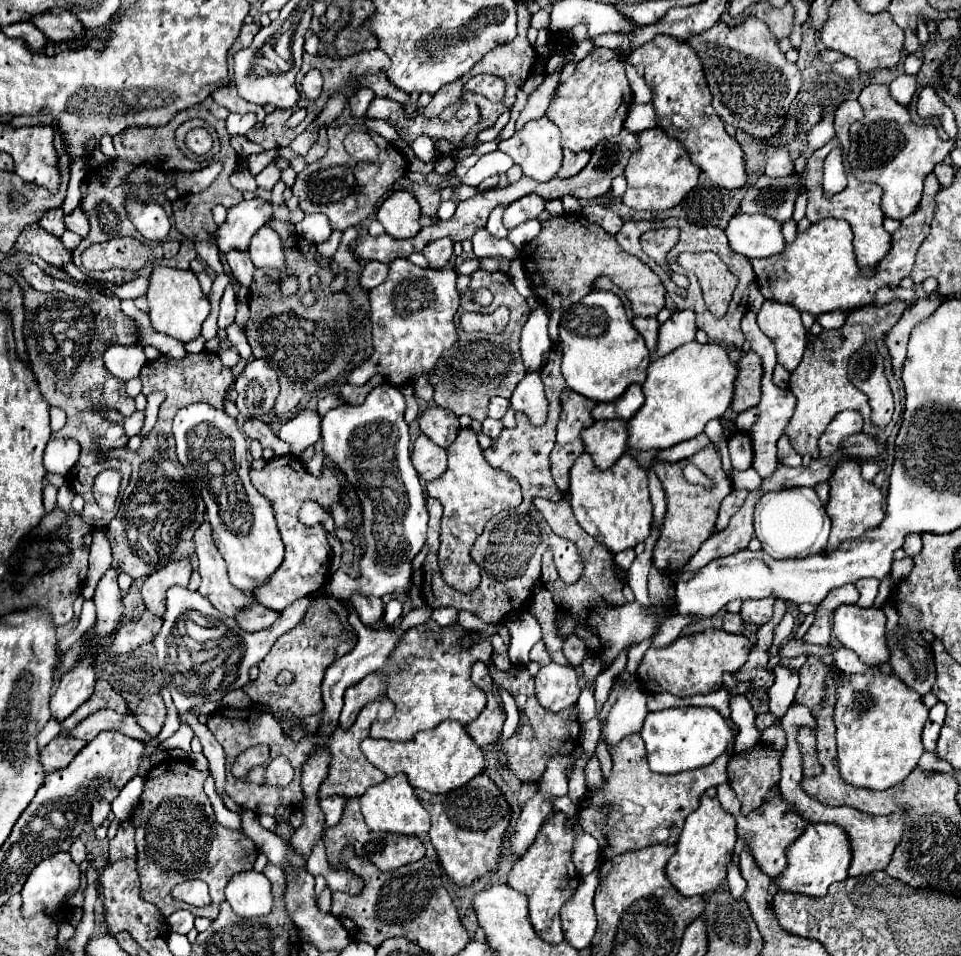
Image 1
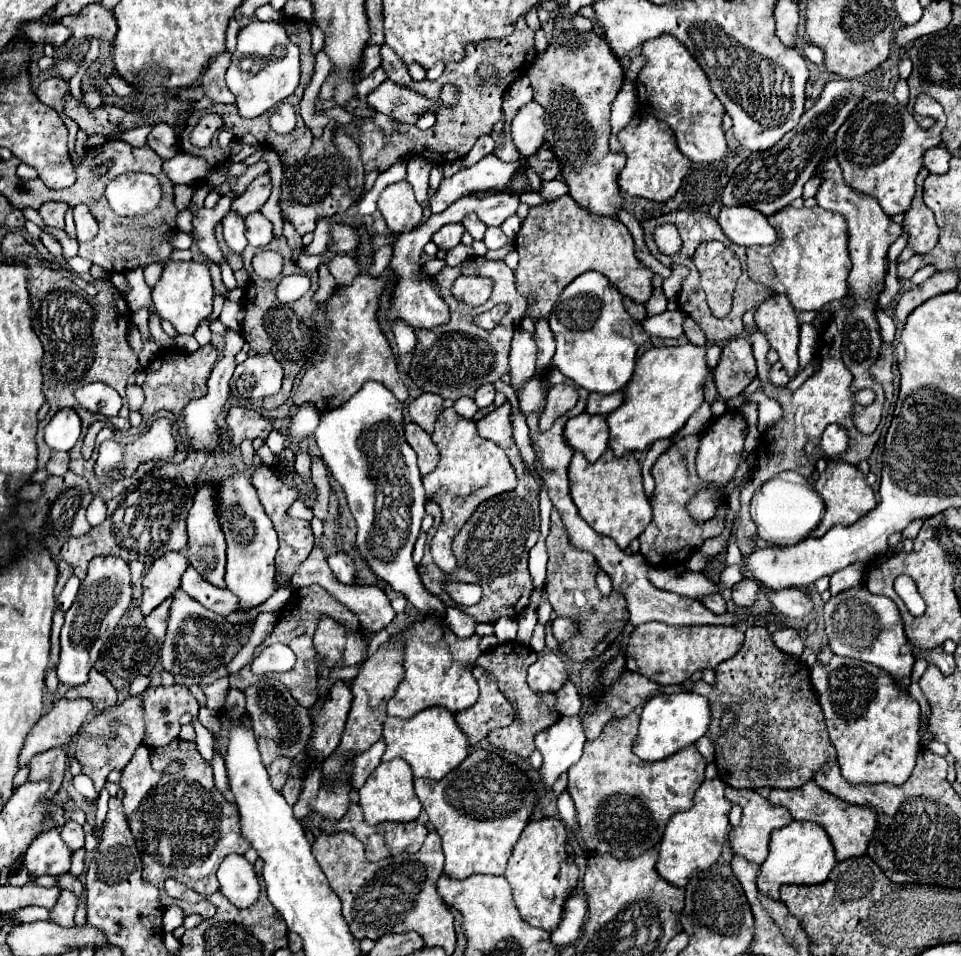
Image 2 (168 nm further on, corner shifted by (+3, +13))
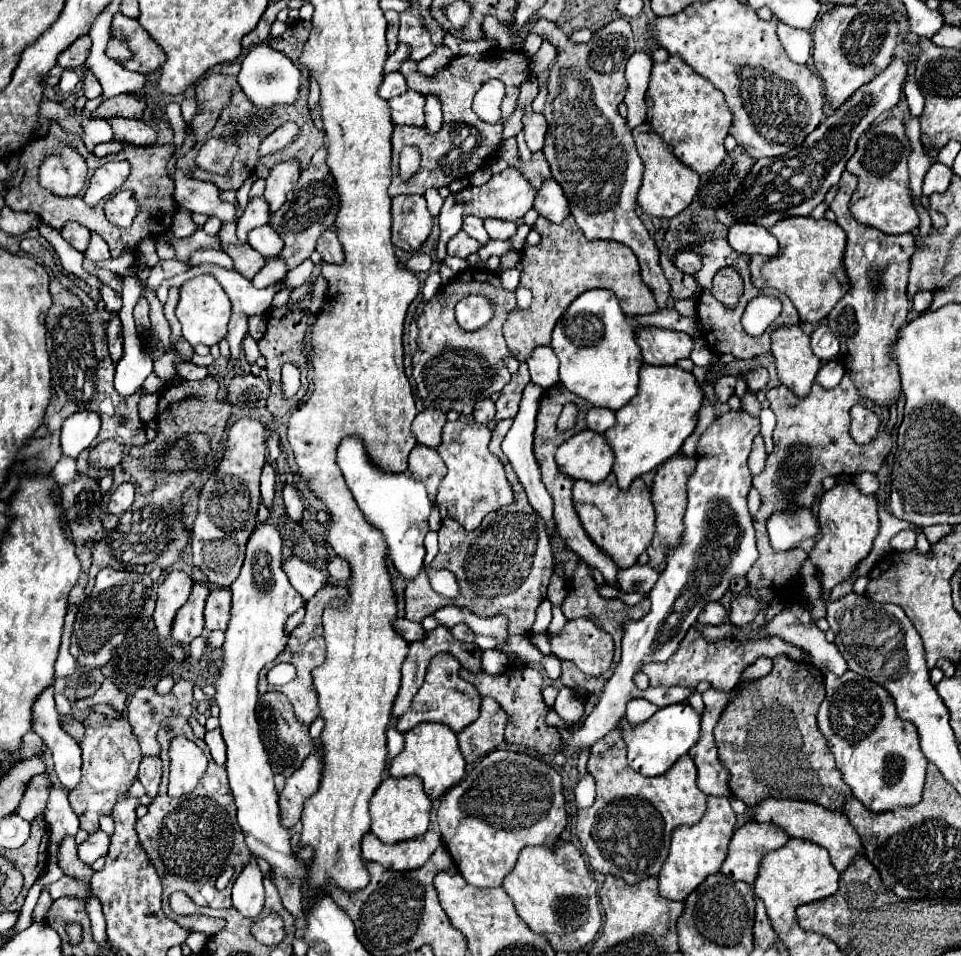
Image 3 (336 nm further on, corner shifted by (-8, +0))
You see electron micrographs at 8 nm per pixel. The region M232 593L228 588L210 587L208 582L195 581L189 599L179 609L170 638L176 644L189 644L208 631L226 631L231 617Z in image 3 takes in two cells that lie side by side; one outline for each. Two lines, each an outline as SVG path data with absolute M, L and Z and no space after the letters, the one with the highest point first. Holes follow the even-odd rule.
M195 581L191 587L189 599L179 609L172 625L170 638L176 644L189 646L189 644L204 633L204 607L211 587L206 583Z
M211 587L204 607L204 629L225 632L231 617L231 603L230 589Z

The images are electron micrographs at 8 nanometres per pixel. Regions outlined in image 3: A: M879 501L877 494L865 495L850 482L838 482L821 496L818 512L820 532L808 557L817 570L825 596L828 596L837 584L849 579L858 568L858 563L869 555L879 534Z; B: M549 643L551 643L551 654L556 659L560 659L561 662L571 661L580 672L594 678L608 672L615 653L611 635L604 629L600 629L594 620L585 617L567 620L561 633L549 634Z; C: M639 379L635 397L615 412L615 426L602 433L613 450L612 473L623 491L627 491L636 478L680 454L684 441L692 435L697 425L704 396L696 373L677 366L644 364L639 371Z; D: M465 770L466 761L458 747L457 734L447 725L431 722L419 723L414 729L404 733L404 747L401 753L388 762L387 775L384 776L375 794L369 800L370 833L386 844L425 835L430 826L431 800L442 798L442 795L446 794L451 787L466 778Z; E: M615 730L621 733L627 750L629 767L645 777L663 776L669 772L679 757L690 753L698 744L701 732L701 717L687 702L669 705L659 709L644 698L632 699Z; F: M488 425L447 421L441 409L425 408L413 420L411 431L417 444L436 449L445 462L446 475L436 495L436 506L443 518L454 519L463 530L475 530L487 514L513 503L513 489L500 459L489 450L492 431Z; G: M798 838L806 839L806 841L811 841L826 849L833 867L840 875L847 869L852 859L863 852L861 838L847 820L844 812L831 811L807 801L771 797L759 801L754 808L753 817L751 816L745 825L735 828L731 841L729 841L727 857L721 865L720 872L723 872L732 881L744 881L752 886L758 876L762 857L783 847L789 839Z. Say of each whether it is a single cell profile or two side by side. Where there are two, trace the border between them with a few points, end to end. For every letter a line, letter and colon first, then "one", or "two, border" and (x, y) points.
A: one
B: one
C: one
D: two, border (387, 775), (394, 777), (417, 776), (423, 784), (426, 796), (430, 800)
E: two, border (658, 710), (643, 722), (637, 724), (631, 723), (624, 715)
F: two, border (447, 421), (441, 429), (441, 440), (436, 448)
G: two, border (750, 820), (773, 823), (790, 838)

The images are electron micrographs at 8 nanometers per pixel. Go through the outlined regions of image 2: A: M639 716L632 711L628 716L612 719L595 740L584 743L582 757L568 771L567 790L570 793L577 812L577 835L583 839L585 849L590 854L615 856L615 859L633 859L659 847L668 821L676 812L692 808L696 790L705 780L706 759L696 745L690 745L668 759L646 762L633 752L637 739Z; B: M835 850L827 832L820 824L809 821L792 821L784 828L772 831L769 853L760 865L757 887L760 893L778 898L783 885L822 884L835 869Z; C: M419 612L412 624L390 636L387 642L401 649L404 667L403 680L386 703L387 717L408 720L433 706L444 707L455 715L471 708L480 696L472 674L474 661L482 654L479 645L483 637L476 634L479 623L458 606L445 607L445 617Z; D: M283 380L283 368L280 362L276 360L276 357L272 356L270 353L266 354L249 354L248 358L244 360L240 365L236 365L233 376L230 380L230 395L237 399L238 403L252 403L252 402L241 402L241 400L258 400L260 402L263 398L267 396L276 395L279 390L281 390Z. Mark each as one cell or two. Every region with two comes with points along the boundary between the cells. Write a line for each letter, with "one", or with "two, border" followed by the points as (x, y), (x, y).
A: one
B: one
C: two, border (443, 617), (447, 627), (460, 638), (475, 634)
D: one

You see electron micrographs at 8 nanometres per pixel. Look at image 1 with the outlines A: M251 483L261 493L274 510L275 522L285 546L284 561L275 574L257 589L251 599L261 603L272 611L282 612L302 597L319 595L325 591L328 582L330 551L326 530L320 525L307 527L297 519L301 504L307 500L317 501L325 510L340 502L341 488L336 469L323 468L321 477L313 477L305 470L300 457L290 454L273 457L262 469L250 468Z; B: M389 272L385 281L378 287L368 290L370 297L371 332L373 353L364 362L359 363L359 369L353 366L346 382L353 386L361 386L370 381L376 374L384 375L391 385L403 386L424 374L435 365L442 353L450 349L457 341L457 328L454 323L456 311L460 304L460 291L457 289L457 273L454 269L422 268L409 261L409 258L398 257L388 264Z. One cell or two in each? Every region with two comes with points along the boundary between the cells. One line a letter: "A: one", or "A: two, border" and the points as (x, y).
A: one
B: one

